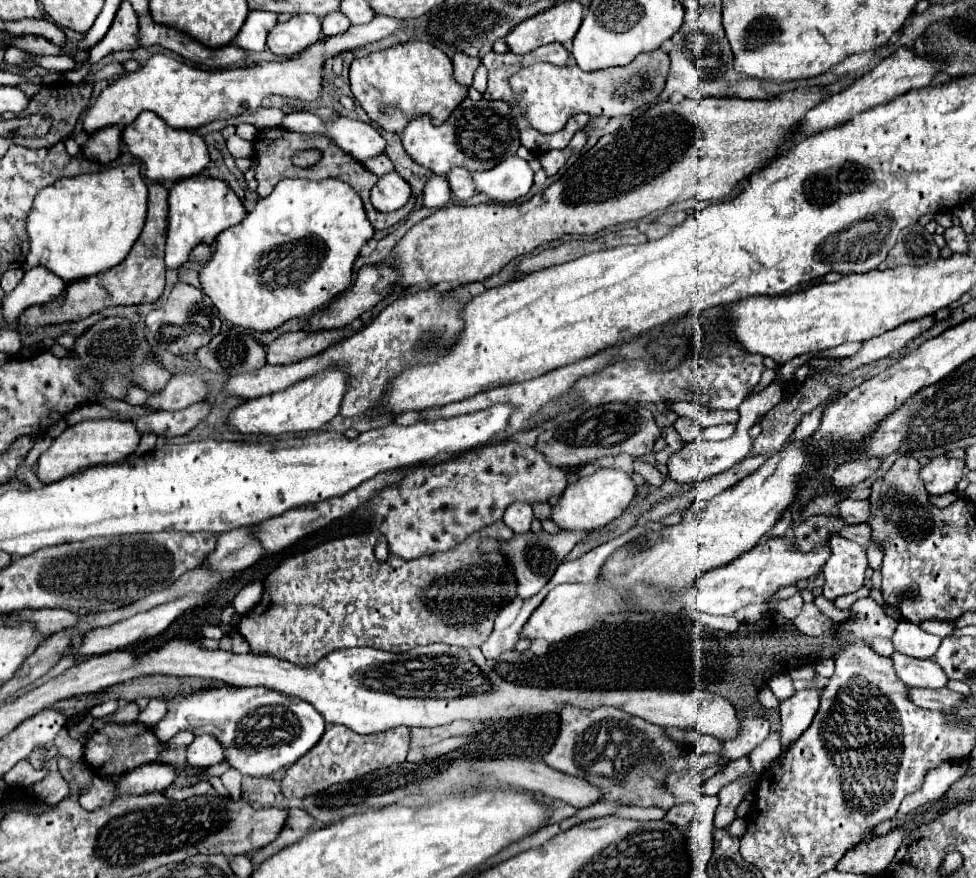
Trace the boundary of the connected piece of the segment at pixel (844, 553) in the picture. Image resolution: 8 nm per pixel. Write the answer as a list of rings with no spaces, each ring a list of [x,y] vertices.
[[[834,534],[830,538],[832,556],[824,564],[826,568],[826,586],[822,594],[828,600],[836,600],[838,596],[856,592],[864,584],[864,572],[868,570],[868,558],[866,548],[860,544],[854,544],[840,534]]]

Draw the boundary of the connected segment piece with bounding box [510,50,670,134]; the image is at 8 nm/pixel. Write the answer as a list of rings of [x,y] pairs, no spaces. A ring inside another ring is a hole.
[[[652,50],[636,56],[628,66],[604,68],[594,72],[584,72],[578,66],[554,66],[554,64],[534,64],[522,68],[510,78],[510,86],[516,94],[516,100],[530,120],[532,128],[544,134],[558,132],[570,116],[588,112],[590,116],[628,116],[636,108],[650,104],[664,90],[666,76],[670,72],[670,58],[662,50]]]

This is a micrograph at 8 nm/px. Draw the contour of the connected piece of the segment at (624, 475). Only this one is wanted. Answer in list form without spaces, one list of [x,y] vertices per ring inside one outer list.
[[[600,468],[592,476],[584,476],[566,486],[556,506],[552,506],[550,520],[562,530],[598,530],[618,518],[628,504],[632,502],[636,492],[636,484],[630,472],[614,470],[614,468]]]

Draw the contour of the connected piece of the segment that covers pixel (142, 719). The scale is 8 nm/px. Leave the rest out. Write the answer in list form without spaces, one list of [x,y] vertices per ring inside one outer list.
[[[160,698],[151,699],[145,708],[141,711],[137,722],[148,726],[155,726],[166,714],[167,704],[165,700]]]

